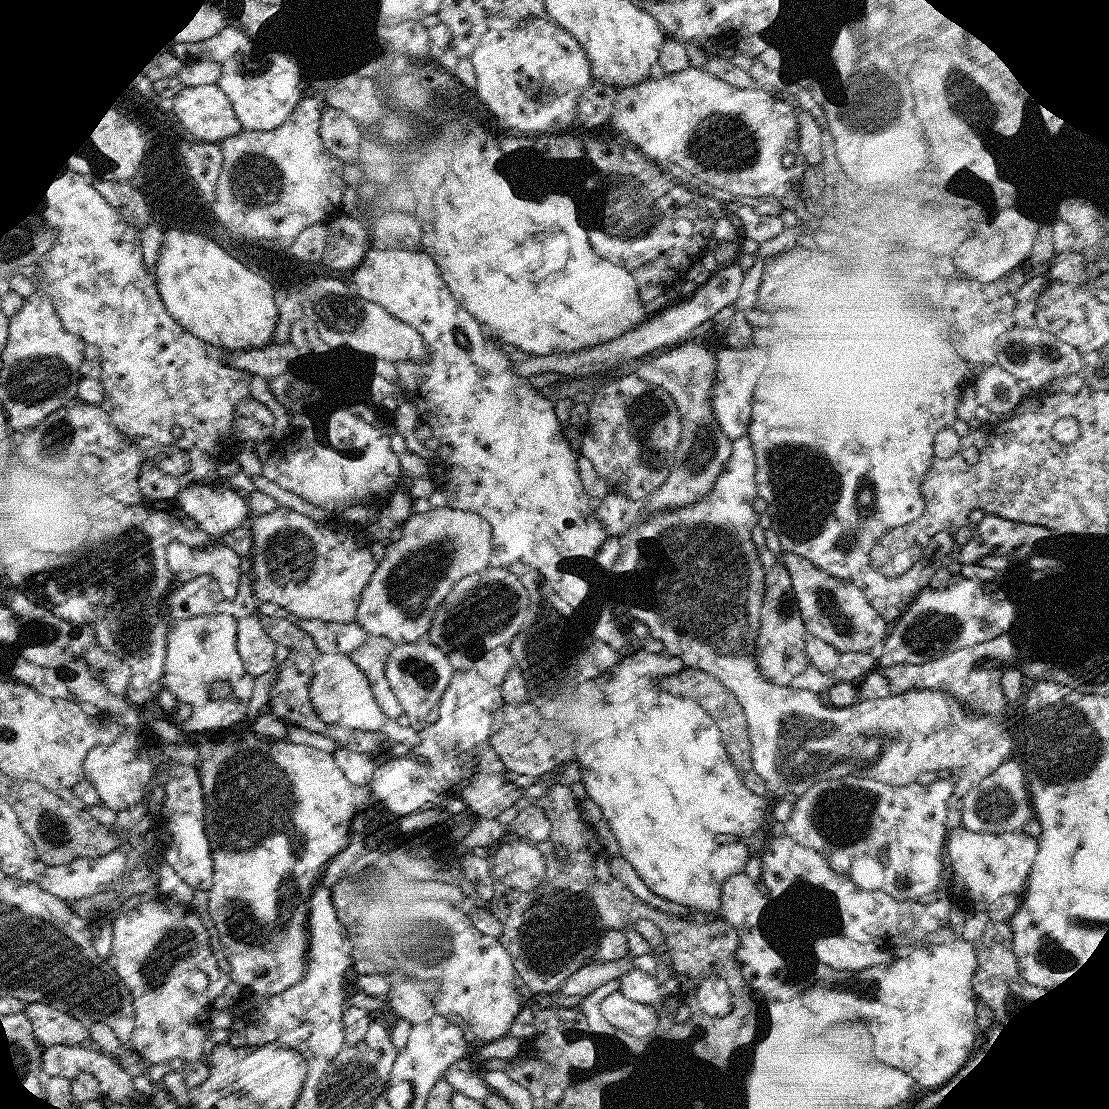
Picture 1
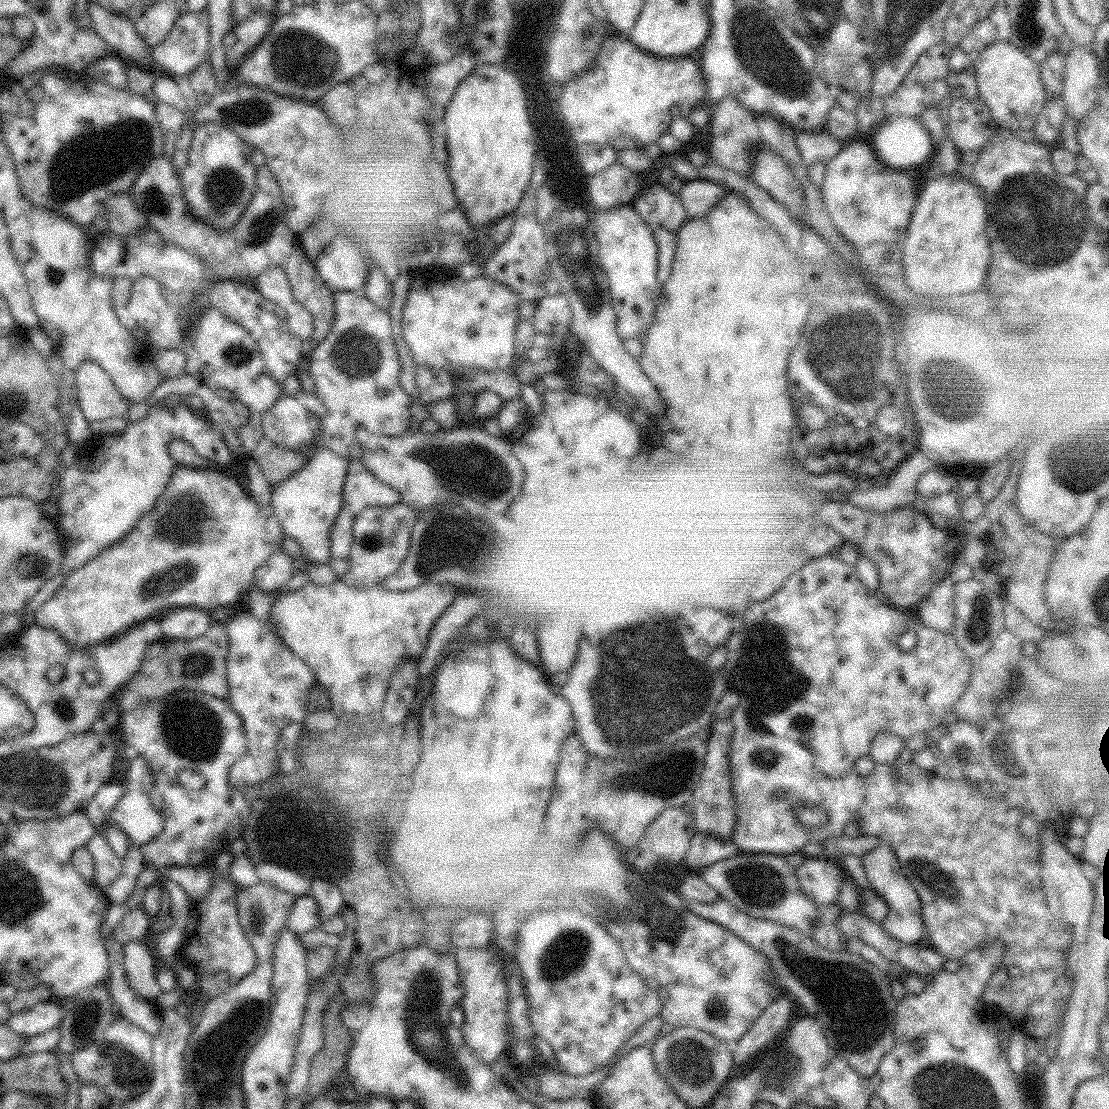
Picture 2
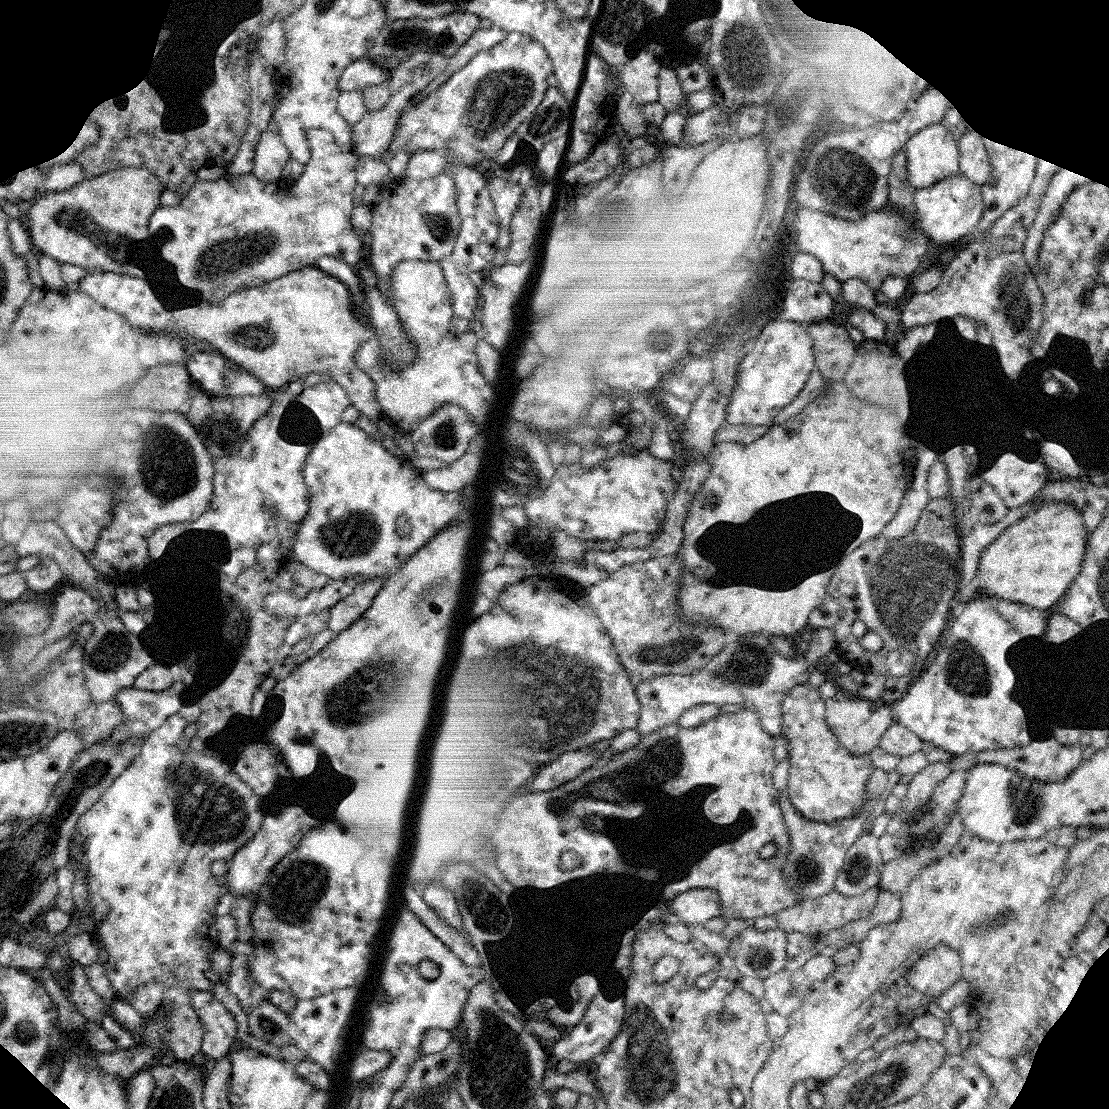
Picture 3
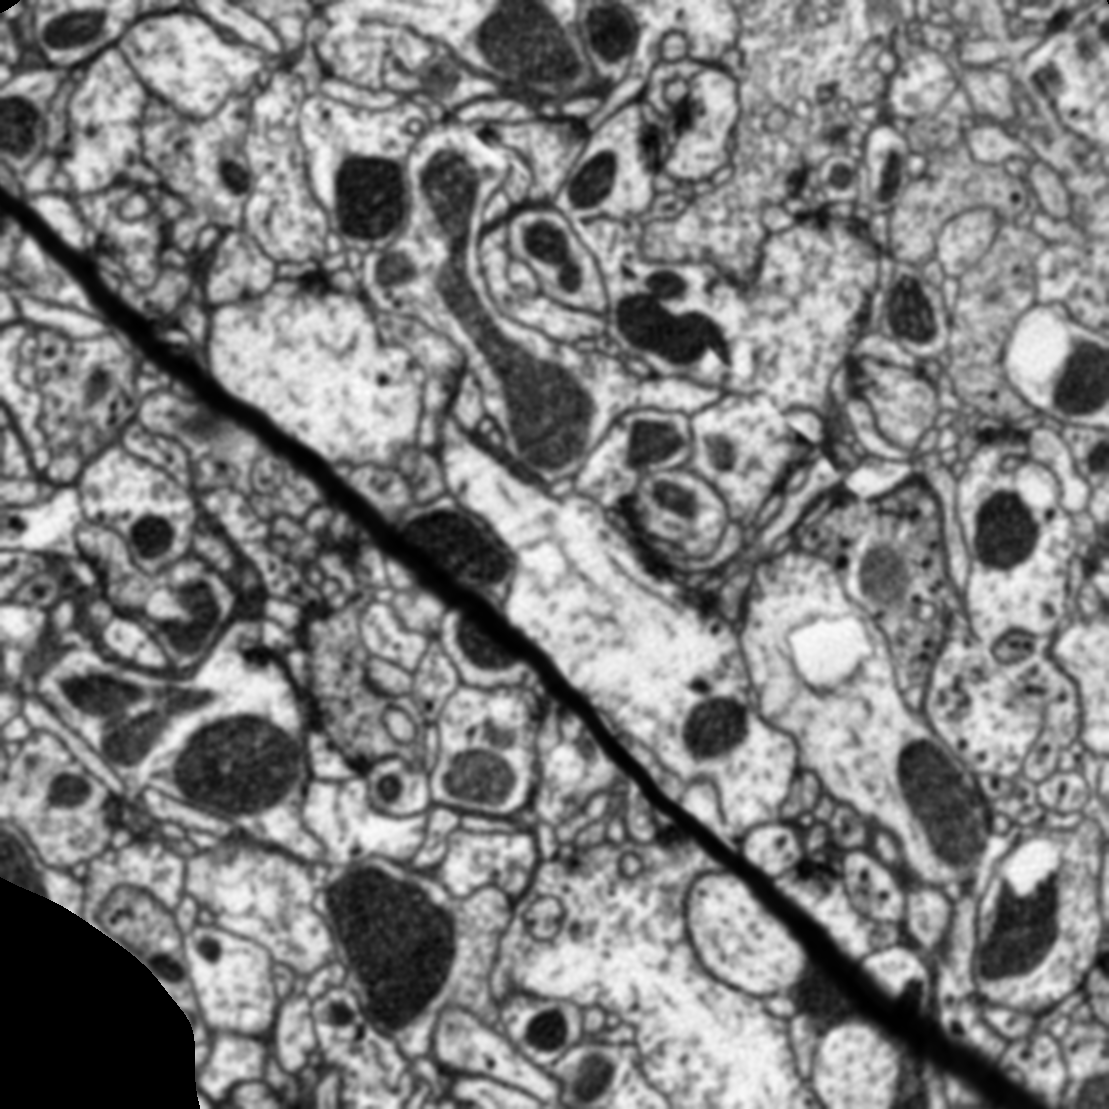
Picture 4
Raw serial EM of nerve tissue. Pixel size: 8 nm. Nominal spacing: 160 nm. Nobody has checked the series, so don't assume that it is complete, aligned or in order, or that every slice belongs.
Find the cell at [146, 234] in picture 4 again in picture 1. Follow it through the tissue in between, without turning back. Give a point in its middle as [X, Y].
[715, 996]

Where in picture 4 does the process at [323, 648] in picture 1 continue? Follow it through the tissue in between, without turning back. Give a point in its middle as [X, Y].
[437, 678]

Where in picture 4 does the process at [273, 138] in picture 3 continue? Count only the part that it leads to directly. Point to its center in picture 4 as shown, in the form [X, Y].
[263, 893]

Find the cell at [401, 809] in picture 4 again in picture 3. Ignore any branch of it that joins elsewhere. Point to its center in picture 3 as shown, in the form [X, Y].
[447, 371]

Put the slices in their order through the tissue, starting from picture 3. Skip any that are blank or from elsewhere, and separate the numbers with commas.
3, 2, 1, 4

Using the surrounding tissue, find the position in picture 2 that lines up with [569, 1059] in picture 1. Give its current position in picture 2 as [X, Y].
[212, 922]

